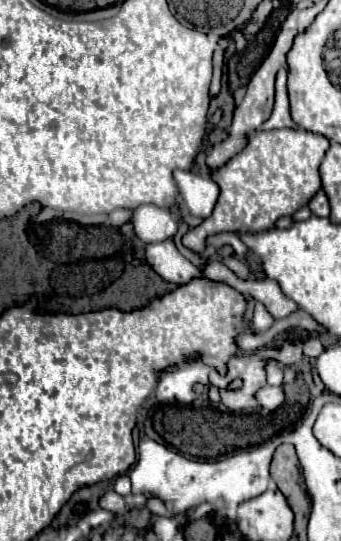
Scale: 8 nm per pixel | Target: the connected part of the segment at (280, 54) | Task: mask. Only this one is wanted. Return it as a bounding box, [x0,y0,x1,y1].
[206,29,298,169]

